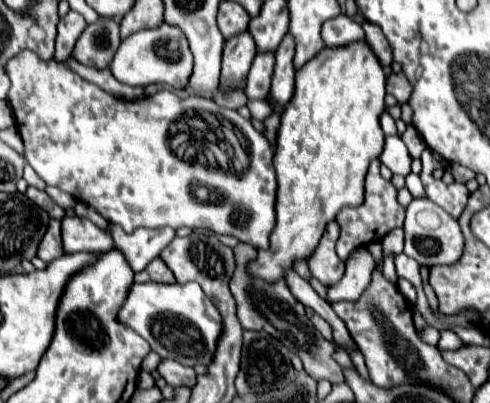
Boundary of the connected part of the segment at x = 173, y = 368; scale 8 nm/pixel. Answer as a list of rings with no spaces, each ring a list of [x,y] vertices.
[[[165,359],[161,365],[159,365],[159,373],[161,377],[167,381],[167,385],[171,387],[179,387],[179,385],[185,385],[185,387],[193,387],[195,381],[197,381],[197,373],[193,371],[193,367],[185,367],[173,359]]]

